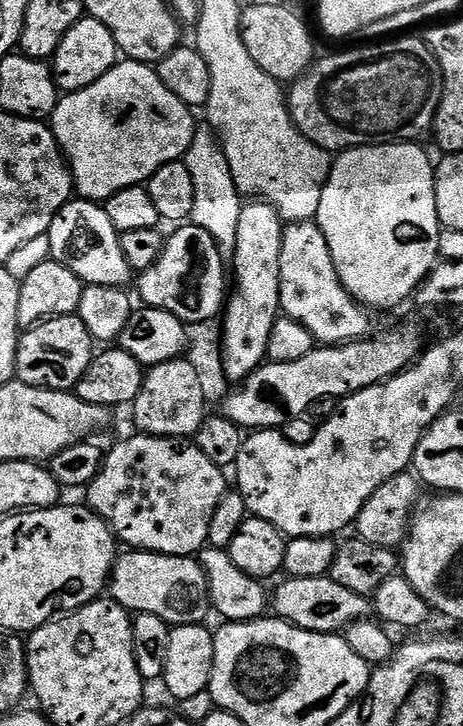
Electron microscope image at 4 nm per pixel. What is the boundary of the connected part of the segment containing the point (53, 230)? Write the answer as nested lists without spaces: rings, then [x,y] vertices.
[[[73,198],[62,206],[62,210],[50,222],[48,235],[50,238],[50,257],[57,260],[66,270],[74,270],[85,285],[112,286],[124,288],[127,280],[134,276],[130,262],[126,262],[126,254],[122,254],[120,233],[114,222],[110,222],[110,214],[97,201]]]

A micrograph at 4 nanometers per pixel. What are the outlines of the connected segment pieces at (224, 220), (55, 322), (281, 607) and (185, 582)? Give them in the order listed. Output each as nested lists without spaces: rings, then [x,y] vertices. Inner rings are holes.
[[[210,126],[197,127],[182,163],[190,170],[190,178],[194,178],[194,210],[190,217],[191,223],[206,230],[206,234],[214,238],[214,242],[220,247],[220,253],[225,258],[231,257],[238,234],[242,197],[234,186],[234,178],[230,174],[230,162],[226,162],[226,154],[222,150],[216,131]]]
[[[56,316],[33,324],[21,335],[16,347],[15,379],[31,388],[45,388],[55,392],[72,392],[86,374],[94,355],[94,341],[90,330],[79,316]]]
[[[331,575],[318,578],[284,578],[271,593],[270,608],[279,619],[296,628],[311,632],[343,633],[351,624],[359,620],[367,620],[373,615],[374,604],[362,594],[354,594],[354,590],[346,590],[339,582],[334,582]]]
[[[128,550],[117,555],[110,577],[110,596],[129,613],[154,614],[168,625],[204,624],[212,608],[208,579],[199,559],[161,556],[159,552]]]

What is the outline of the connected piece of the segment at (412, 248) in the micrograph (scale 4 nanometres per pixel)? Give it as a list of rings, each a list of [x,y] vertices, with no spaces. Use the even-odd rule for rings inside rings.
[[[405,142],[403,144],[365,144],[362,148],[349,148],[347,152],[339,153],[335,157],[332,171],[328,173],[328,180],[322,190],[322,202],[318,206],[318,214],[314,222],[326,238],[326,246],[330,246],[330,258],[334,262],[334,270],[338,270],[338,278],[342,282],[342,286],[356,301],[369,309],[396,308],[403,300],[411,301],[416,287],[427,278],[428,273],[434,271],[441,259],[440,233],[442,229],[438,218],[438,206],[434,206],[436,170],[434,160],[431,160],[420,147],[419,143]]]

